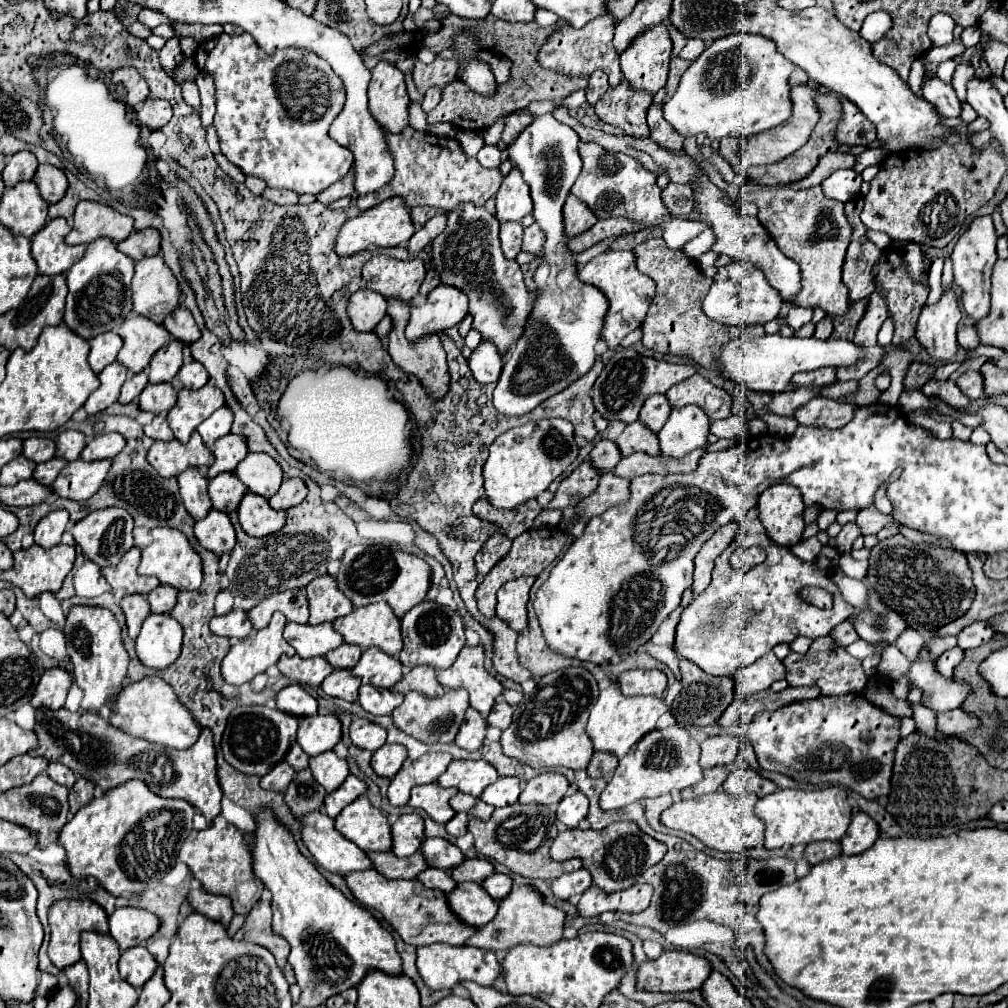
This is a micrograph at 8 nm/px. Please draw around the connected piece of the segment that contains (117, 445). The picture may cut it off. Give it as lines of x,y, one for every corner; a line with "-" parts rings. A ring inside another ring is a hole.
108,432
108,434
100,434
96,438
92,438
84,450
80,452
80,460
84,462
94,462
94,460
104,460
104,458
112,458
120,452
120,448
124,448
124,438
116,432

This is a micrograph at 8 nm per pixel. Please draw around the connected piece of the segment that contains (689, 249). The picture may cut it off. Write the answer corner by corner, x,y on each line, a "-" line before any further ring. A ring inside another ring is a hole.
706,228
706,230
700,232
694,240
690,240
682,250
684,250
684,254
686,254
688,258
698,258
698,256
710,252
712,246
714,246
714,242
716,242
714,230
712,230
712,228

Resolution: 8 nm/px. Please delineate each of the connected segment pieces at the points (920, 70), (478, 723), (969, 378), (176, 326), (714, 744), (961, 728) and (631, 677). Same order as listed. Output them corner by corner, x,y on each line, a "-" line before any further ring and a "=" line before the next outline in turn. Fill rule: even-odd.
921,58
916,59
908,77
908,84
915,95
920,95
921,84
924,81
925,67
=
468,708
464,714
464,722
454,738
454,744
458,744
460,748
474,752
480,748
480,744
484,742
484,734
486,734
486,720
480,716
480,712
476,712
474,708
=
968,370
968,372
964,372
964,374
958,376
956,384
958,384
958,388
960,388
970,400
978,400
978,398
982,398
982,394
984,394
984,382
982,382
982,374
980,374
980,372
=
178,306
172,314
166,316
164,328
172,334
174,340
180,340
184,344
192,344
200,338
200,328
196,326
192,314
184,306
=
712,736
700,744
700,766
714,768
714,766
730,766
738,752
738,738
736,736
=
960,708
944,712
944,714
936,714
936,722
938,722
938,730
948,736
968,732
980,726
980,720
976,720
976,716
966,716
966,712
=
628,670
616,678
624,696
662,696
666,676
660,670

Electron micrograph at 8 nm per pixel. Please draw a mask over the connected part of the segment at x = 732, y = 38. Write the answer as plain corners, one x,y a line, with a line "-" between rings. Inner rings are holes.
746,32
722,36
708,44
706,50
682,74
676,94
662,106
664,118
672,124
674,132
684,138
704,134
710,140
720,140
726,136
746,140
750,136
776,128
792,114
788,84
792,70
794,64
790,64
790,60
786,60
776,50
772,40
-
720,52
724,52
724,56
732,56
736,64
724,60
724,66
714,66
712,56
720,56
-
744,62
750,68
748,82
744,82
-
708,78
718,80
722,84
722,90
710,90

